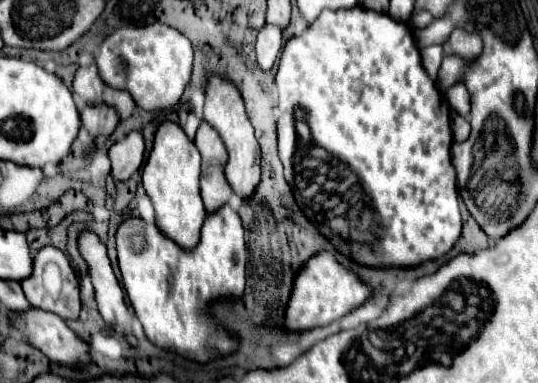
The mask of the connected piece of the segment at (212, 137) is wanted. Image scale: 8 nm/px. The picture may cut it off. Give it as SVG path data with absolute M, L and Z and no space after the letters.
M201 122L195 136L195 144L203 156L201 196L207 210L217 210L233 196L233 188L223 176L223 168L227 166L227 148L217 136L215 128L211 128L207 122Z

